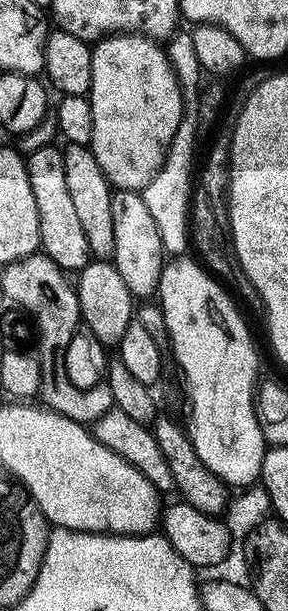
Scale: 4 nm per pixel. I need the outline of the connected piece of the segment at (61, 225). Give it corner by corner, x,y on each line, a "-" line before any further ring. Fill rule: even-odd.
57,148
36,150
26,157
26,170
28,187
32,187
32,203
36,207
36,227
40,244
48,247
48,251
52,251
52,255
56,255
56,259
64,263
70,274
87,274
96,263
94,252
92,243
88,243
88,235
84,235
80,215
76,215
76,207
72,207
61,152

